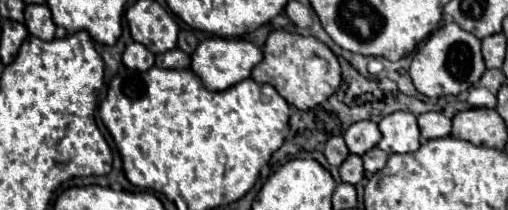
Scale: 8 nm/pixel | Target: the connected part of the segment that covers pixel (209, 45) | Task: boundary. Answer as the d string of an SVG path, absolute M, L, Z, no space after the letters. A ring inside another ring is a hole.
M210 37L202 41L192 55L192 71L202 79L204 87L210 91L224 91L250 77L252 69L262 61L262 51L246 39L222 39Z

